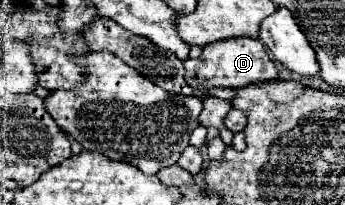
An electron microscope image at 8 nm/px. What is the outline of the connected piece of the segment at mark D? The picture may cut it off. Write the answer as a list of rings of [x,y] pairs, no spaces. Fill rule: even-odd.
[[[224,40],[224,44],[210,44],[204,48],[200,58],[188,58],[184,62],[186,82],[192,88],[202,92],[210,88],[244,88],[250,84],[262,84],[270,80],[278,80],[278,68],[266,54],[266,48],[260,40]]]

